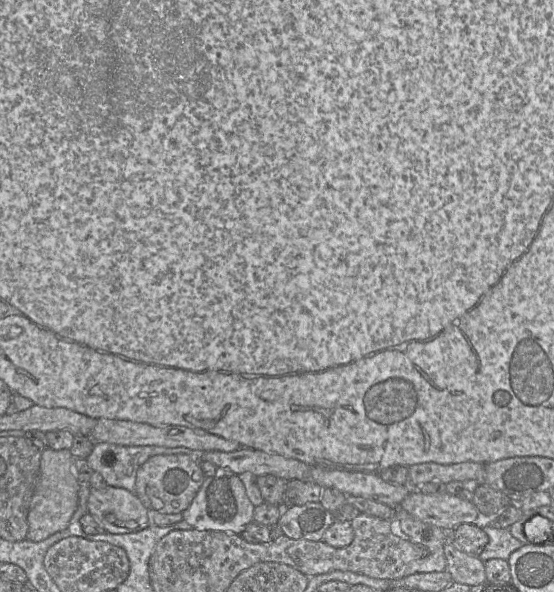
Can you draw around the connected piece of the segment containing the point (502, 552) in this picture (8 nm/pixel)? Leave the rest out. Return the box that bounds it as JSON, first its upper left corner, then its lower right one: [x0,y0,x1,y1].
[479,519,523,562]

